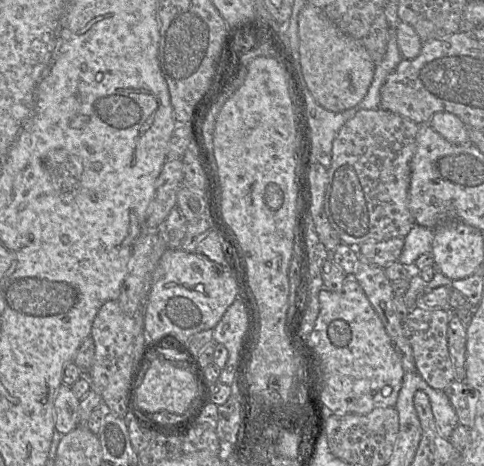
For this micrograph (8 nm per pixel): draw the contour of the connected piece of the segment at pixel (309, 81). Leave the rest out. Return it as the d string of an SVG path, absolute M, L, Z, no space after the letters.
M310 3L298 15L300 72L308 90L324 109L342 112L358 105L371 85L375 63L364 46L341 32L337 26Z

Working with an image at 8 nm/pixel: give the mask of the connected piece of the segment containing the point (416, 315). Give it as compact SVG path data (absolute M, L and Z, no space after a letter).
M416 307L403 320L403 328L413 351L417 371L432 388L442 391L455 380L447 337L450 317L450 309L427 310Z

